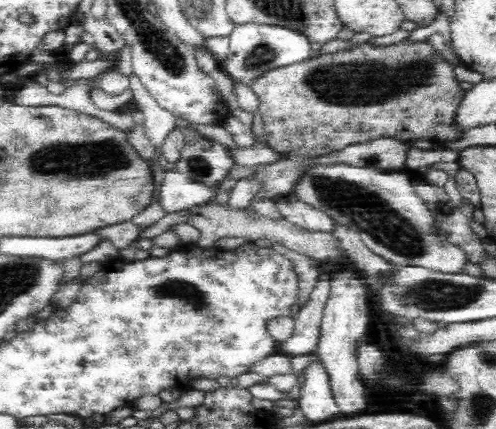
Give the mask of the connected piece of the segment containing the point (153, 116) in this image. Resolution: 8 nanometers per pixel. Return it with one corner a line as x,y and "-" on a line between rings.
134,73
127,77
133,92
132,101
138,103
139,109
144,113
144,119
146,120
144,125
145,135
156,146
159,153
159,146
166,140
168,134
177,130
177,123
174,121
174,117
168,115
165,110
160,109
149,97
146,89

